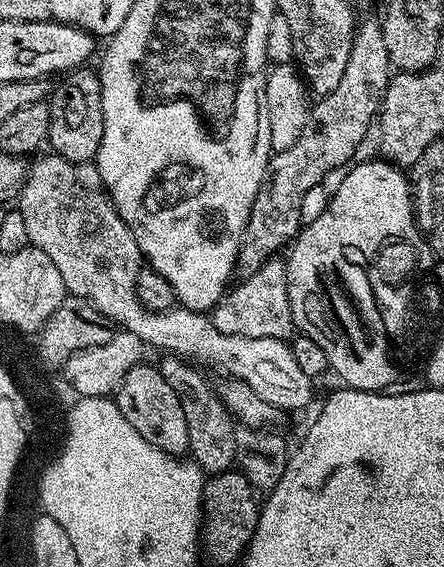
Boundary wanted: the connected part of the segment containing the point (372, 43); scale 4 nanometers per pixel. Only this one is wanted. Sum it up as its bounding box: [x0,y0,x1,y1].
[235,18,393,280]

